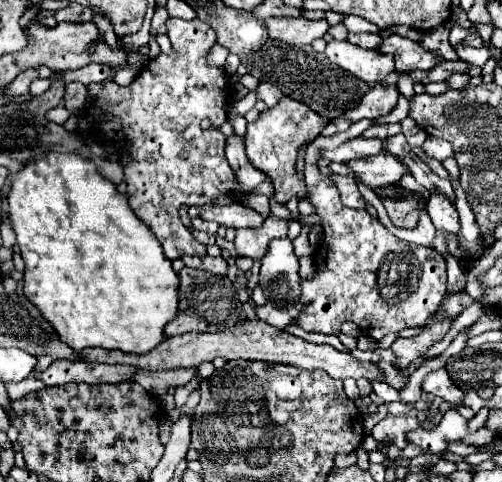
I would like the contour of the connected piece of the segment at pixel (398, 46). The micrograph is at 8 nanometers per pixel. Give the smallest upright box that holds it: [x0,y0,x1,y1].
[379,35,437,73]

